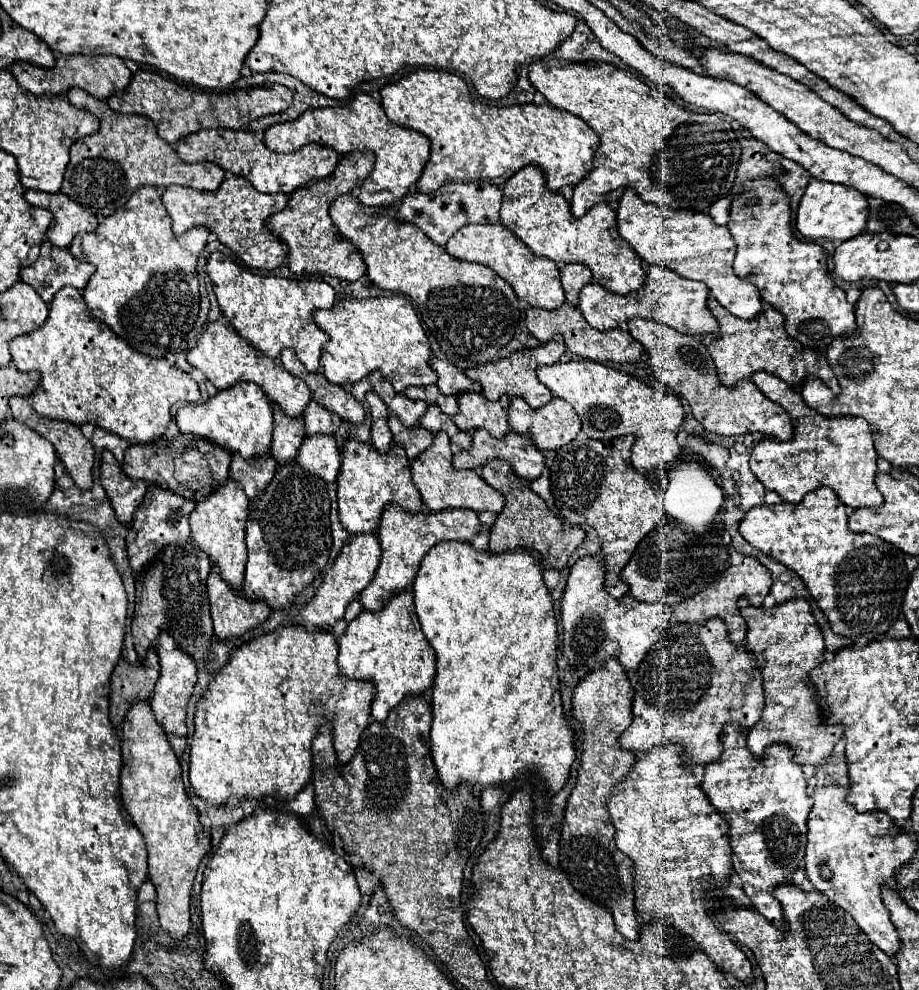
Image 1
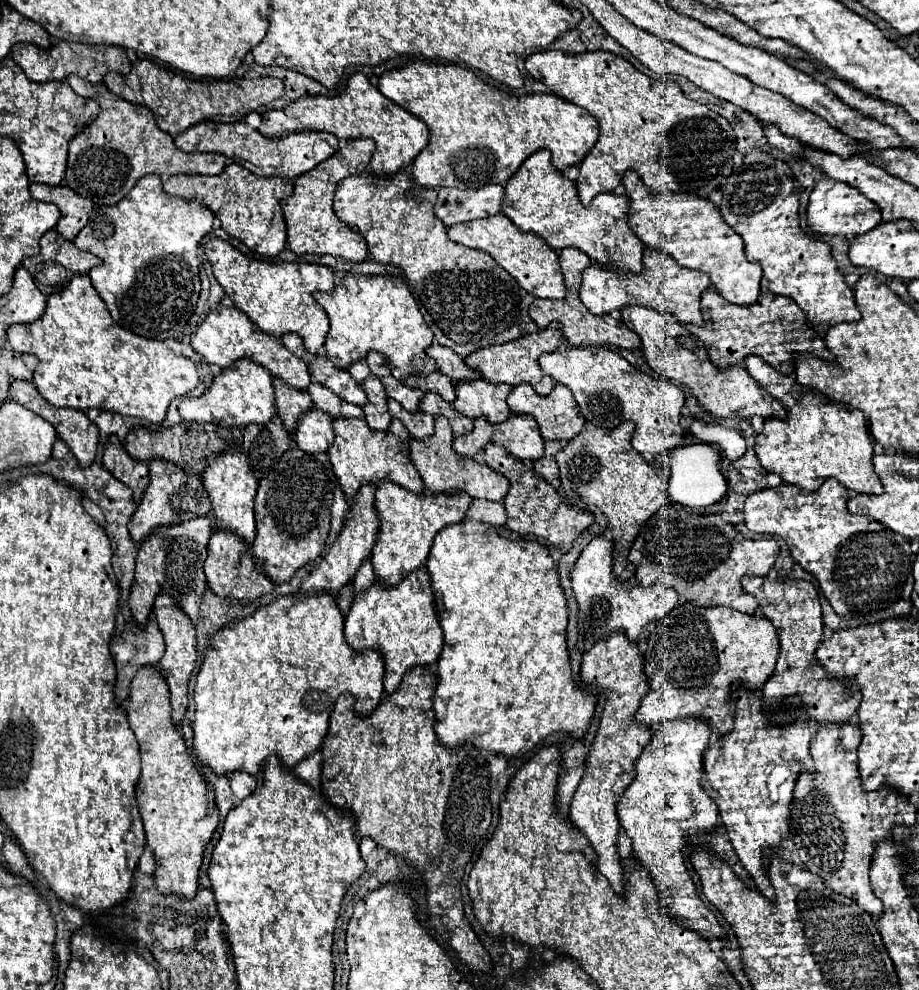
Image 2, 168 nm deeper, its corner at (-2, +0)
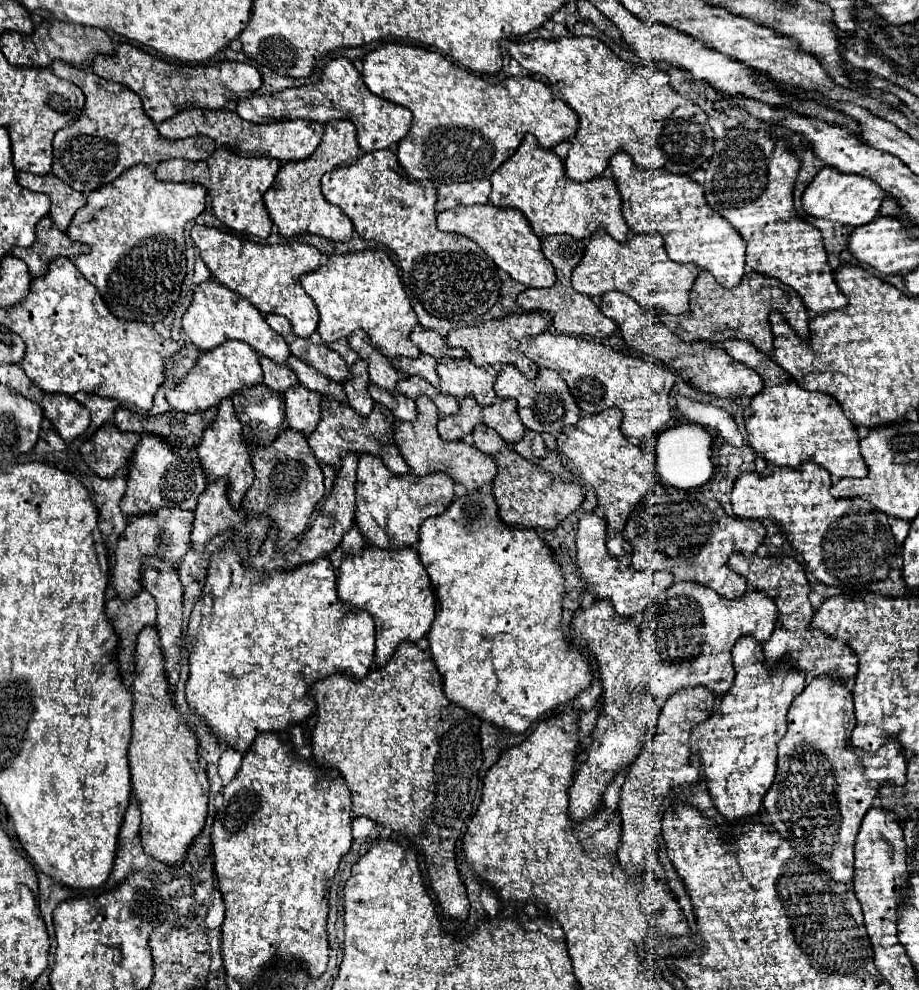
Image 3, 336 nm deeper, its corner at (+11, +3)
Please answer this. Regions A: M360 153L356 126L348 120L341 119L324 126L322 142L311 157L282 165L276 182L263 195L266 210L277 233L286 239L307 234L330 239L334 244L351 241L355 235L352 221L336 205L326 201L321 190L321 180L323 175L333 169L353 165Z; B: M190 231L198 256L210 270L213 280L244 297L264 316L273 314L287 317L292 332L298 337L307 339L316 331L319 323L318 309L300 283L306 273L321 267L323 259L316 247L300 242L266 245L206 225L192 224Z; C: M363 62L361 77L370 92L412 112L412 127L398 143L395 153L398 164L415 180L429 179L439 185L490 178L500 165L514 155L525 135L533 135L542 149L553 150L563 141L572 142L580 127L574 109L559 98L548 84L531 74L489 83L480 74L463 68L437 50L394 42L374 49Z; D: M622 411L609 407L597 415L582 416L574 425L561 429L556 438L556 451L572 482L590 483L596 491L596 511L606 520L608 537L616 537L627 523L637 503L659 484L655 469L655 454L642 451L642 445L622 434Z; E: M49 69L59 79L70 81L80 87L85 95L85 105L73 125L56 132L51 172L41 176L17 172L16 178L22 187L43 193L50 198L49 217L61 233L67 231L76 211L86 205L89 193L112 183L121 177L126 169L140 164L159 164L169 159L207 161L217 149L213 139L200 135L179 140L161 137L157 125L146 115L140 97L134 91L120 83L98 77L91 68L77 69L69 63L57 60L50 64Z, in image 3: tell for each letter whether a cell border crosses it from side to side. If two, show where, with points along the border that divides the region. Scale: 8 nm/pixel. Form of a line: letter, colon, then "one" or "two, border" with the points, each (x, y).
A: one
B: one
C: one
D: one
E: two, border (50, 172), (68, 184), (86, 196)

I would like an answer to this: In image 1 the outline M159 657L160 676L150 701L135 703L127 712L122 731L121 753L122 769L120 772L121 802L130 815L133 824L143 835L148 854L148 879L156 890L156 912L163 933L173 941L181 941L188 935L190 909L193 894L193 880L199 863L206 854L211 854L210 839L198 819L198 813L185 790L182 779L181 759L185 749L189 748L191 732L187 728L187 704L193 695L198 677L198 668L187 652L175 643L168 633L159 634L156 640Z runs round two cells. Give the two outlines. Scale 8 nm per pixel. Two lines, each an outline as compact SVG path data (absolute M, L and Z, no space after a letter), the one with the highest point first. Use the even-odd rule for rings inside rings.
M168 633L159 634L156 640L156 651L159 657L160 676L150 699L151 711L154 720L165 731L177 759L181 760L185 749L189 748L192 731L187 728L187 704L193 695L199 670L193 658L183 651Z
M150 701L135 703L127 712L122 731L121 753L122 769L120 772L121 802L130 815L133 824L143 835L148 854L148 879L156 890L156 912L163 933L173 941L181 941L188 935L190 924L190 909L193 894L193 880L199 868L199 863L206 854L211 854L210 839L198 819L198 813L185 790L182 779L180 759L169 743L163 728L157 724L151 711Z

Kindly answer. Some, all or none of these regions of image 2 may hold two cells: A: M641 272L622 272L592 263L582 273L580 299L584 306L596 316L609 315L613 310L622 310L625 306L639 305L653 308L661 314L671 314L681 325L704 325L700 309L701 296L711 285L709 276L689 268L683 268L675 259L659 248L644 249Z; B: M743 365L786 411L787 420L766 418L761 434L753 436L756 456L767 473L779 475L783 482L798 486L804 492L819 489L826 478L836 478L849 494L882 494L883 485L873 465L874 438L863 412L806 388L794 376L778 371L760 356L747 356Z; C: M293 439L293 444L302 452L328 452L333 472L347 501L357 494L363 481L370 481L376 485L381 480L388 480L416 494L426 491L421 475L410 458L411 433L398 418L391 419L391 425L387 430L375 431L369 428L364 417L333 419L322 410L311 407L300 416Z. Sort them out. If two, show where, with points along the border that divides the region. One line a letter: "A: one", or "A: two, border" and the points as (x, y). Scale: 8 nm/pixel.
A: one
B: one
C: two, border (334, 419), (332, 422), (332, 432), (334, 435), (328, 451)

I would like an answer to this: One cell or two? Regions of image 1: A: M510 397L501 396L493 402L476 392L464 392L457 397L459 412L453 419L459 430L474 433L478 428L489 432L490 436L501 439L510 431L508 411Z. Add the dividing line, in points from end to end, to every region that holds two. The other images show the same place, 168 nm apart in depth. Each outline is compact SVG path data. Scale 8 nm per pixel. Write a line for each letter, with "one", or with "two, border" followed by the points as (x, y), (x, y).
A: one

